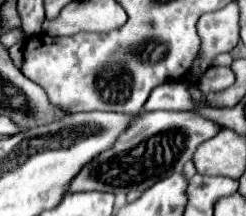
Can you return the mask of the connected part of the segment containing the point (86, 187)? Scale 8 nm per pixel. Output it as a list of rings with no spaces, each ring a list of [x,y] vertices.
[[[151,111],[143,113],[121,133],[113,149],[95,157],[81,173],[73,179],[69,191],[107,191],[107,193],[129,193],[133,189],[145,191],[157,181],[171,173],[183,171],[183,165],[193,157],[199,143],[217,135],[223,127],[205,119],[195,111]]]

